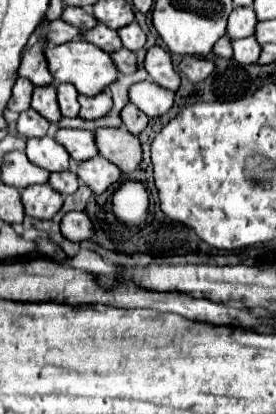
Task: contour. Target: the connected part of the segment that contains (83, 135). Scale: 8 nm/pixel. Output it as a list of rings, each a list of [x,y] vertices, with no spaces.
[[[57,129],[55,131],[55,141],[61,143],[67,153],[71,155],[71,159],[85,161],[97,155],[97,147],[95,147],[95,137],[93,131],[83,131],[83,129]]]

